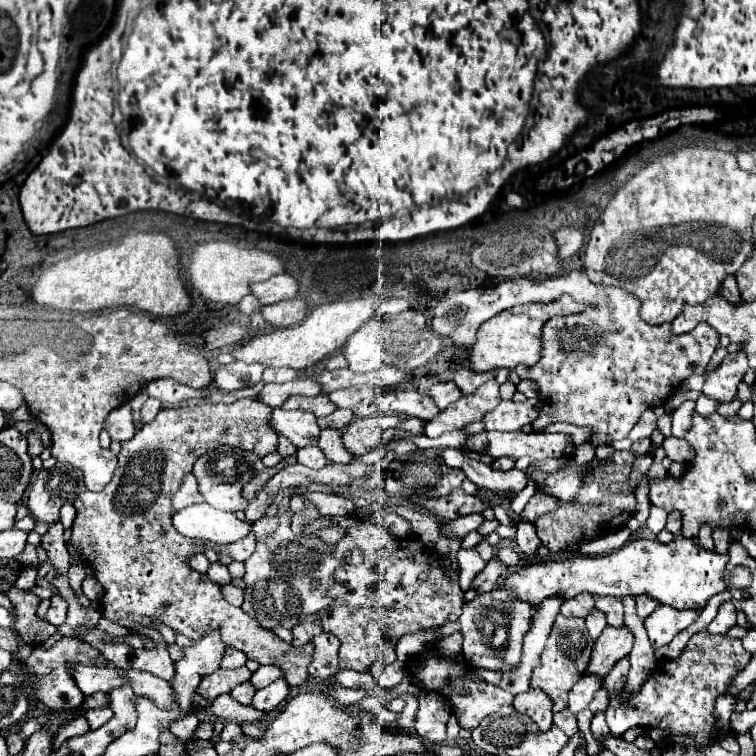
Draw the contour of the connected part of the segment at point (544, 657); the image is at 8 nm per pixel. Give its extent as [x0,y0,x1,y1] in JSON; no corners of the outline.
[531,614,593,712]

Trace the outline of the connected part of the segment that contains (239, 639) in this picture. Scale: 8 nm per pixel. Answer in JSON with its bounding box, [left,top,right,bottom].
[71,398,313,686]

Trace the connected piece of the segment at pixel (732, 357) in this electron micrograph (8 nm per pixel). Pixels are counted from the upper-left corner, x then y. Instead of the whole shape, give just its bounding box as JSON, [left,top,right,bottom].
[703,350,747,402]

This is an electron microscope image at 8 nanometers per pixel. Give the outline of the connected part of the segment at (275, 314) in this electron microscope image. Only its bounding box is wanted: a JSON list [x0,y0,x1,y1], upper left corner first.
[261,298,307,328]

